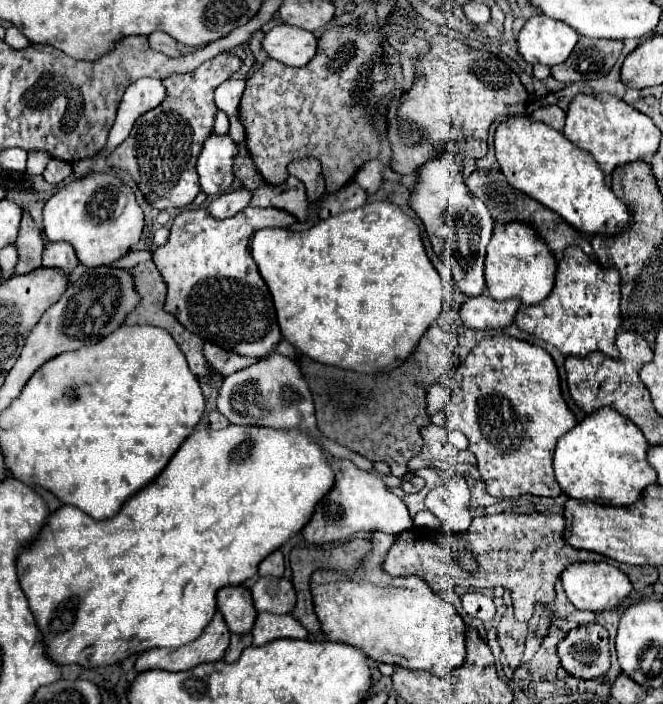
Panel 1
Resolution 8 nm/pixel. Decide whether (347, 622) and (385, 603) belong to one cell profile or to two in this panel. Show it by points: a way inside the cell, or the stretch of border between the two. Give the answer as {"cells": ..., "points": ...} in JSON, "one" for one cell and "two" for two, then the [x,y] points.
{"cells":"one","points":[[359,609]]}

